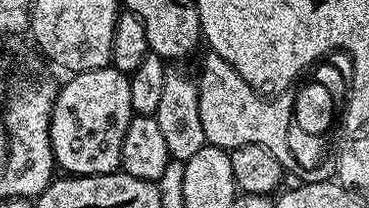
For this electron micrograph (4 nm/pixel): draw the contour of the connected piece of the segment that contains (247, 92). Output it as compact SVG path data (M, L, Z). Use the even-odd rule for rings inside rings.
M206 53L201 62L201 78L196 79L199 115L206 132L206 143L220 146L222 150L234 150L243 144L259 144L279 160L282 171L298 174L301 182L328 182L337 173L337 162L333 160L317 163L315 168L307 168L291 148L289 133L293 119L293 94L286 92L272 96L262 96L223 60L223 56Z

